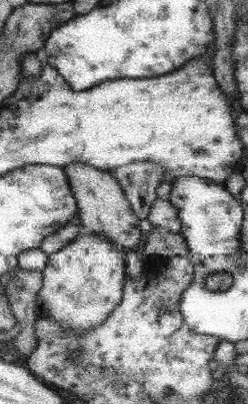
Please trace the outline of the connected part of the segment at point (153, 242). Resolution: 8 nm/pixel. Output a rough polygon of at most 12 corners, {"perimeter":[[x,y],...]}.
{"perimeter":[[152,227],[141,253],[145,259],[186,256],[180,234]]}

